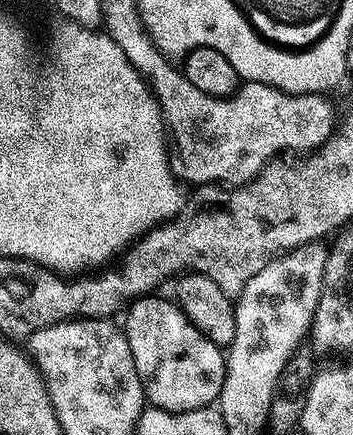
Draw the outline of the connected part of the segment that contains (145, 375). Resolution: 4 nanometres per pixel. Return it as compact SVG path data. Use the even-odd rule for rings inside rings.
M155 293L142 296L126 308L128 311L125 334L129 341L129 349L133 353L133 365L137 365L137 373L143 383L146 402L151 407L159 407L172 413L196 411L202 407L212 406L221 393L223 383L219 380L219 367L225 362L224 352L191 324L178 303L170 298L158 299L157 296Z

